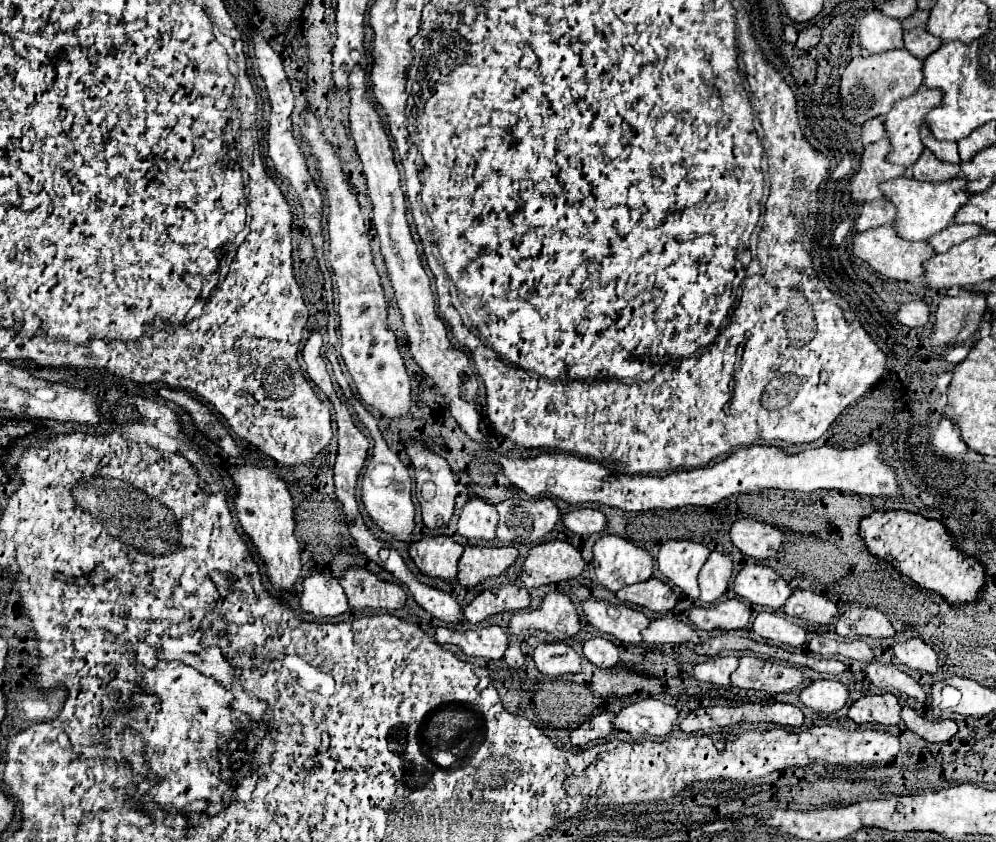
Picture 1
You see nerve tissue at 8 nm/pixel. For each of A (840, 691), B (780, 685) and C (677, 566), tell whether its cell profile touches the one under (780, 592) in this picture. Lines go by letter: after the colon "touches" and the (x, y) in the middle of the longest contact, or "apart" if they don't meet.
A: apart
B: apart
C: apart

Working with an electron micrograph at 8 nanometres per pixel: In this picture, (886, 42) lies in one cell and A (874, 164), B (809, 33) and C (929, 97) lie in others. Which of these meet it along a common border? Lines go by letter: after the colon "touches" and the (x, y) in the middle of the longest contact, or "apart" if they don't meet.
A: apart
B: apart
C: apart

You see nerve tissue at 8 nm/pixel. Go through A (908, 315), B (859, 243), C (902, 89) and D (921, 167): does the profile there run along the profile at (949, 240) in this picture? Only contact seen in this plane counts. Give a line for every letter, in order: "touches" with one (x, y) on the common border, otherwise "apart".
A: apart
B: touches (930, 246)
C: apart
D: apart

